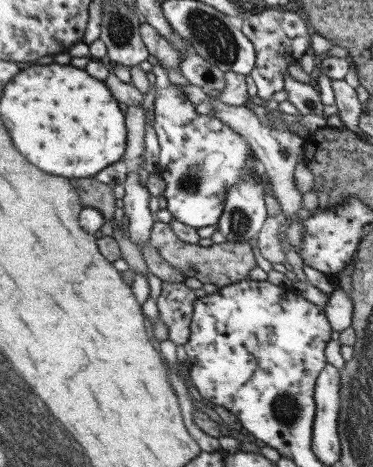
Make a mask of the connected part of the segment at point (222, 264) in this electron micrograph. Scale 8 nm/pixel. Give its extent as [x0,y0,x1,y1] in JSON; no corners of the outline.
[149,222,256,286]

